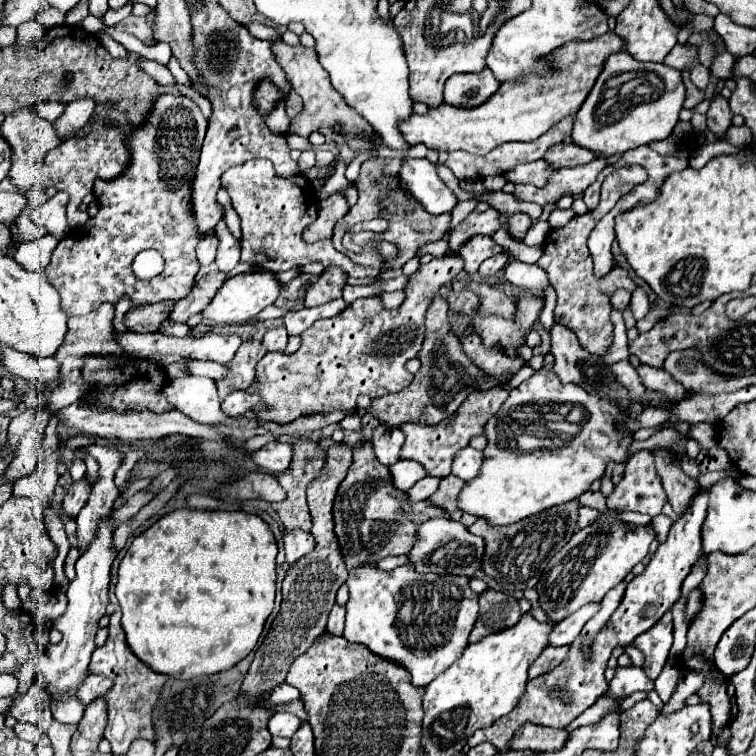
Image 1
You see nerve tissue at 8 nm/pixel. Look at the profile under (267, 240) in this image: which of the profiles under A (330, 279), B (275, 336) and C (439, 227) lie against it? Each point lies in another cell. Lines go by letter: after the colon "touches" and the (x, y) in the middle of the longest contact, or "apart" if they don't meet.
A: touches (338, 268)
B: apart
C: touches (333, 246)

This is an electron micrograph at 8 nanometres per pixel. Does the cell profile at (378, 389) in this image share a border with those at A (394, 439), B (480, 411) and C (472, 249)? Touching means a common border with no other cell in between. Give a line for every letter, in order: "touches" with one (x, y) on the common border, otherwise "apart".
A: apart
B: apart
C: touches (462, 260)

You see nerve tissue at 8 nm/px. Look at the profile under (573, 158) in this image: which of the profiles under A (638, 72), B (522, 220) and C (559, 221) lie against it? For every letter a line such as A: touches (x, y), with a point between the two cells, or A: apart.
A: touches (585, 148)
B: apart
C: apart

